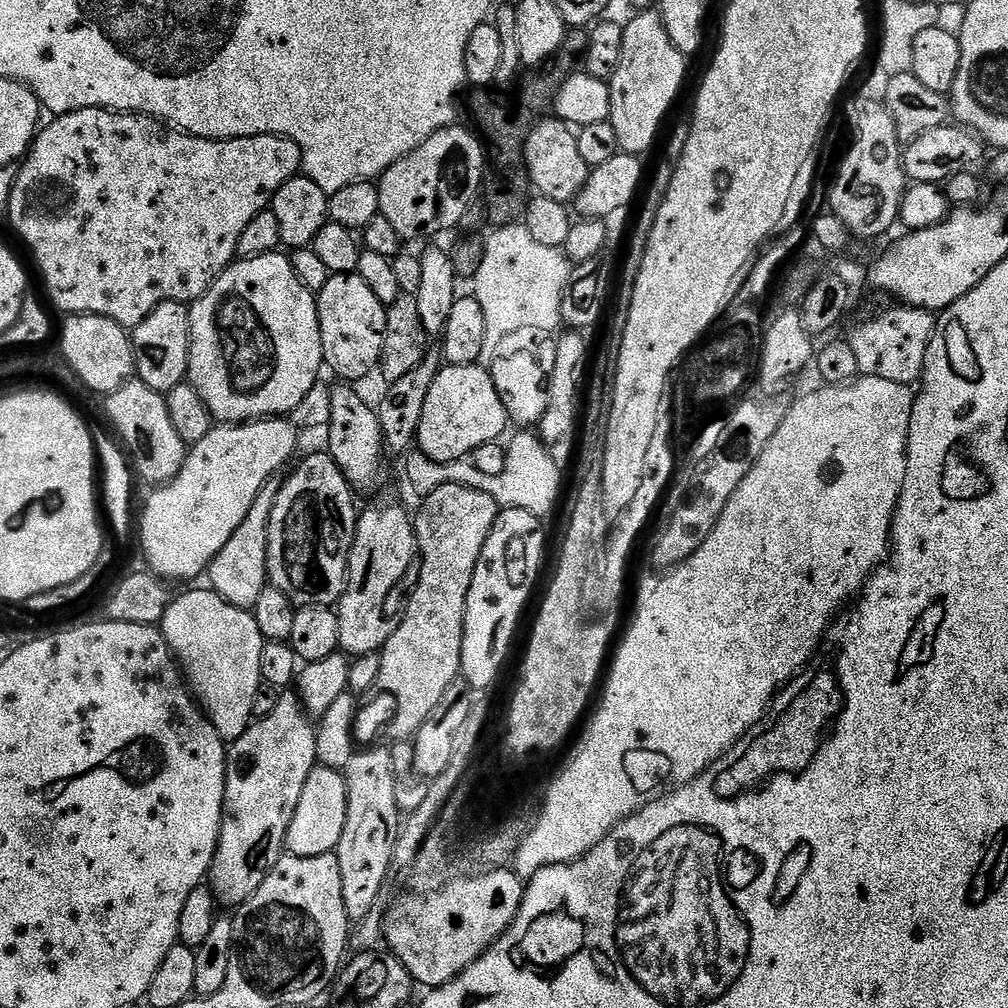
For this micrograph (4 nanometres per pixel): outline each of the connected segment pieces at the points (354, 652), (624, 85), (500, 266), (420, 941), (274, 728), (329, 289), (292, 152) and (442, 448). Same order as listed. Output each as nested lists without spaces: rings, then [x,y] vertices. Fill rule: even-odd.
[[[376,504],[359,513],[356,521],[356,537],[348,555],[348,582],[340,602],[336,617],[340,648],[349,657],[379,653],[392,637],[393,621],[388,621],[384,613],[384,603],[388,595],[404,580],[408,571],[413,571],[418,556],[416,529],[413,517],[396,504]]]
[[[640,10],[632,21],[624,24],[622,34],[622,58],[618,58],[618,70],[608,81],[610,90],[610,114],[607,121],[618,134],[620,152],[644,154],[656,140],[664,115],[672,108],[680,87],[684,84],[686,58],[670,42],[666,26],[659,11]]]
[[[523,222],[496,226],[491,231],[488,241],[486,239],[483,241],[482,262],[474,277],[474,283],[476,283],[474,295],[478,306],[482,306],[482,314],[486,318],[486,342],[482,346],[480,355],[480,364],[484,366],[492,365],[494,354],[505,340],[515,337],[517,334],[555,333],[556,327],[561,327],[560,307],[568,285],[568,276],[573,269],[573,265],[561,249],[541,246],[530,235],[530,230],[526,230]]]
[[[509,867],[494,870],[484,877],[468,879],[467,882],[452,881],[449,887],[439,887],[432,894],[405,891],[397,895],[384,919],[382,936],[386,941],[387,951],[400,959],[417,985],[425,984],[425,989],[428,990],[440,988],[469,968],[468,960],[474,963],[487,948],[492,947],[492,943],[506,931],[510,922],[514,922],[525,887],[522,877]]]
[[[284,690],[276,697],[274,710],[270,714],[259,717],[242,734],[242,738],[231,741],[226,751],[226,790],[222,806],[222,822],[216,853],[212,859],[210,887],[221,905],[245,904],[262,886],[266,874],[276,865],[284,852],[286,830],[290,826],[290,818],[294,818],[294,810],[298,810],[298,798],[302,794],[302,786],[306,786],[306,777],[315,768],[316,729],[313,721],[305,713],[299,695],[292,690]]]
[[[355,272],[346,274],[329,275],[326,286],[316,296],[316,309],[318,310],[318,326],[322,334],[322,350],[324,351],[324,363],[327,371],[332,371],[334,375],[340,376],[341,381],[357,382],[363,376],[368,376],[373,371],[377,371],[384,345],[384,335],[386,334],[386,314],[388,309],[382,302],[378,302],[366,286],[365,280]]]
[[[79,108],[77,112],[68,112],[48,121],[37,131],[32,147],[27,156],[19,161],[16,168],[14,190],[10,194],[10,206],[6,217],[7,223],[12,223],[14,231],[20,235],[20,240],[32,251],[36,264],[40,267],[40,276],[48,287],[47,299],[52,299],[51,307],[63,314],[87,314],[89,316],[105,316],[118,322],[126,330],[137,328],[150,313],[162,302],[173,300],[179,304],[191,305],[212,283],[228,269],[228,265],[237,259],[236,247],[238,238],[242,238],[242,230],[246,230],[246,222],[259,212],[265,211],[271,205],[272,195],[284,185],[287,180],[301,171],[300,148],[292,140],[284,136],[251,136],[237,140],[207,140],[190,136],[150,116],[129,114],[127,112],[109,112],[106,108]],[[59,176],[68,176],[64,184],[72,197],[68,200],[64,212],[43,212],[32,205],[32,191],[56,180]]]
[[[449,364],[441,367],[430,385],[430,394],[426,394],[426,406],[422,406],[422,420],[418,422],[414,444],[426,458],[445,464],[471,457],[478,446],[497,443],[509,424],[506,406],[502,406],[502,398],[498,398],[491,371],[480,364]]]

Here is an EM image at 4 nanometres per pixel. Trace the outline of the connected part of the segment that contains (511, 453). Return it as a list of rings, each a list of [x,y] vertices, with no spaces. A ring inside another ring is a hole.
[[[528,430],[516,432],[506,444],[507,456],[502,474],[489,475],[472,464],[472,485],[469,488],[489,494],[501,508],[518,508],[545,514],[553,510],[560,494],[560,468],[549,453],[549,447],[535,433],[530,434]]]

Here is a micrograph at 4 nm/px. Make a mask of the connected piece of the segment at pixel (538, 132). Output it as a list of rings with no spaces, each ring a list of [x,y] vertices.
[[[541,118],[528,132],[524,140],[524,166],[528,169],[531,187],[539,195],[567,205],[575,201],[580,187],[588,180],[589,168],[578,150],[573,125],[559,118]]]

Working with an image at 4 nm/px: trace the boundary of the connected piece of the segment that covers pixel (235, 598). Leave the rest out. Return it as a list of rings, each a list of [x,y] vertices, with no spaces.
[[[275,479],[268,480],[262,490],[254,498],[254,506],[250,506],[250,514],[242,518],[242,526],[234,530],[230,542],[218,550],[218,554],[208,565],[206,580],[209,580],[211,591],[217,594],[230,606],[238,606],[245,610],[255,609],[262,590],[269,587],[268,579],[268,523],[274,510],[276,496],[280,492],[280,484]]]

